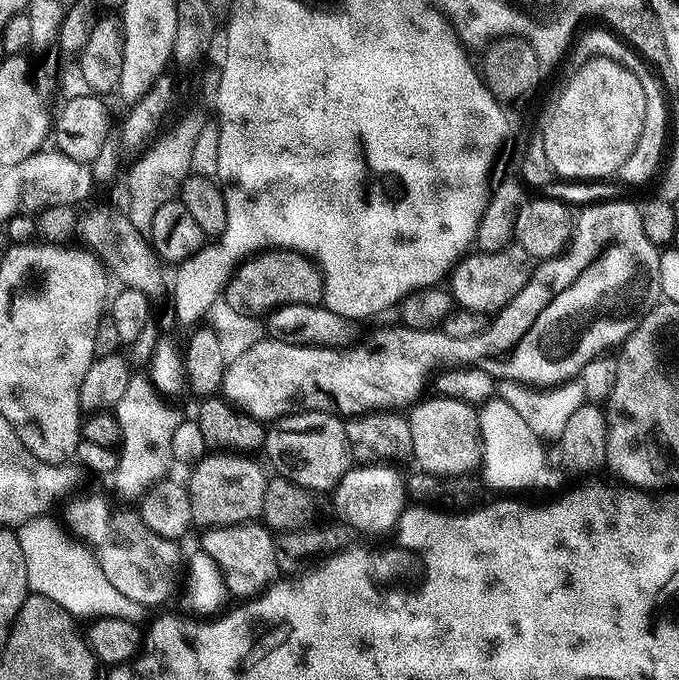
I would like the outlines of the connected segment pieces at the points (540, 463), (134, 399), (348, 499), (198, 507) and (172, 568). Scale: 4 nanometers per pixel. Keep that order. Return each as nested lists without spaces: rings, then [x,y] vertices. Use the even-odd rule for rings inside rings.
[[[494,396],[486,400],[477,411],[481,442],[481,463],[484,474],[483,483],[492,491],[512,494],[514,490],[528,488],[548,488],[559,491],[564,485],[564,476],[558,471],[550,472],[546,462],[546,448],[542,439],[534,434],[525,421],[510,404]]]
[[[135,373],[126,393],[116,404],[114,415],[119,424],[120,443],[118,445],[119,465],[112,482],[117,488],[134,499],[144,495],[160,479],[163,479],[173,465],[173,436],[180,418],[160,401],[152,381],[147,375]]]
[[[384,462],[349,467],[348,473],[336,483],[330,496],[333,506],[336,507],[335,515],[344,523],[349,524],[351,528],[355,528],[360,534],[364,534],[364,532],[388,532],[392,527],[395,529],[399,525],[400,515],[406,507],[406,493],[405,477],[401,474],[399,476],[392,468],[395,467]]]
[[[208,454],[199,460],[191,469],[192,472],[186,479],[186,487],[190,493],[192,503],[192,523],[201,529],[221,528],[231,524],[247,524],[256,522],[264,515],[264,503],[266,502],[266,488],[269,477],[264,476],[260,464],[256,458],[249,458],[244,454]]]
[[[84,496],[65,506],[64,520],[67,531],[96,559],[106,582],[126,598],[145,606],[164,604],[181,583],[181,545],[150,530],[135,507],[115,508],[104,496]]]

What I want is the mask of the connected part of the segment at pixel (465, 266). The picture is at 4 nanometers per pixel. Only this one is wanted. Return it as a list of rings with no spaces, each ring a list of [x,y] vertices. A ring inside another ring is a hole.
[[[515,242],[497,252],[469,251],[450,273],[452,299],[461,309],[495,314],[505,308],[524,289],[533,271],[526,250],[522,250]]]

